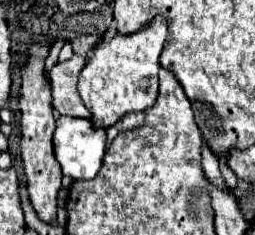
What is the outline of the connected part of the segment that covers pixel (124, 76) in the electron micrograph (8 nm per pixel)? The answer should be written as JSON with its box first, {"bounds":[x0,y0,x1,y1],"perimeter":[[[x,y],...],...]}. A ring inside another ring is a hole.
{"bounds":[79,16,167,130],"perimeter":[[[157,16],[145,30],[137,34],[117,34],[115,38],[95,46],[93,56],[79,78],[79,94],[91,112],[93,126],[107,130],[127,114],[143,112],[155,104],[159,94],[159,54],[163,50],[165,38],[167,22]]]}

